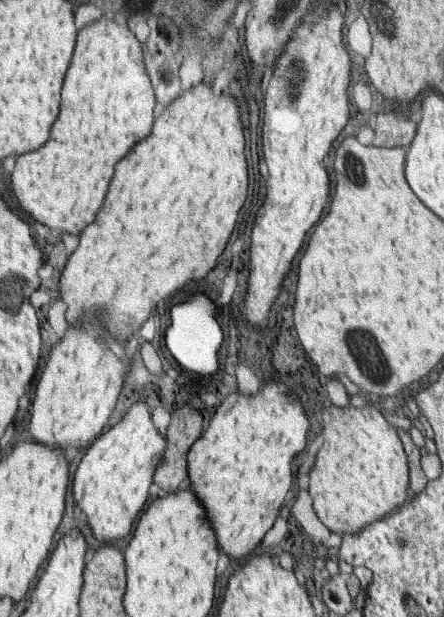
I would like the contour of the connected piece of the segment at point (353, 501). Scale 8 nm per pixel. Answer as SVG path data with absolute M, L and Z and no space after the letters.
M373 400L363 407L348 405L339 408L329 403L321 412L323 421L323 447L317 453L309 481L308 493L313 501L315 515L330 529L340 535L359 533L365 525L387 517L407 503L409 470L407 456L397 435L397 428L386 420L385 412Z

